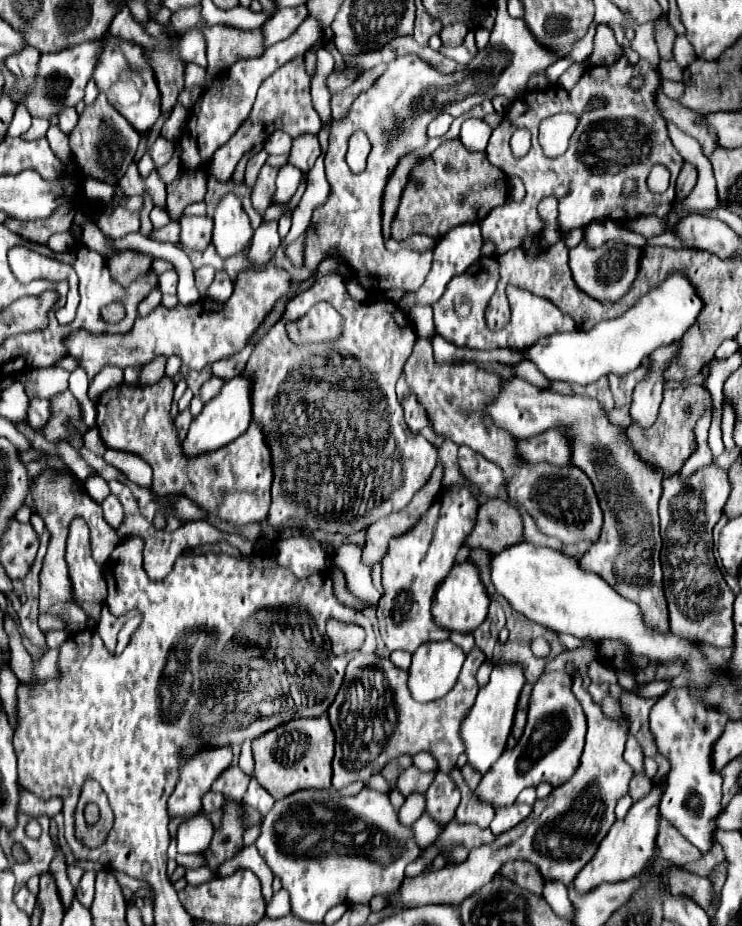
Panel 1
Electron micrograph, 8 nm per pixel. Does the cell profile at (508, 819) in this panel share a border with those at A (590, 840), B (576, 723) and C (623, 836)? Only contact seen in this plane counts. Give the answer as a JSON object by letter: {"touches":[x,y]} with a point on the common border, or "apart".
{"A":{"touches":[517,824]},"B":{"touches":[506,806]},"C":"apart"}

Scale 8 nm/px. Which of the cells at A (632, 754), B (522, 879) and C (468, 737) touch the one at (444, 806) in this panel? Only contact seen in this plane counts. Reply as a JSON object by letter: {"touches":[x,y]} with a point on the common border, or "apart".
{"A":"apart","B":"apart","C":"apart"}

